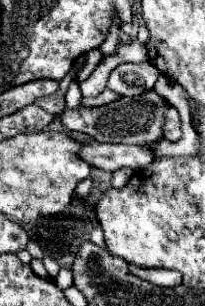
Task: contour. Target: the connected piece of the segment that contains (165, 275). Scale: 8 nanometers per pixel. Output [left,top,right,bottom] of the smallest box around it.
[129,265,181,287]

